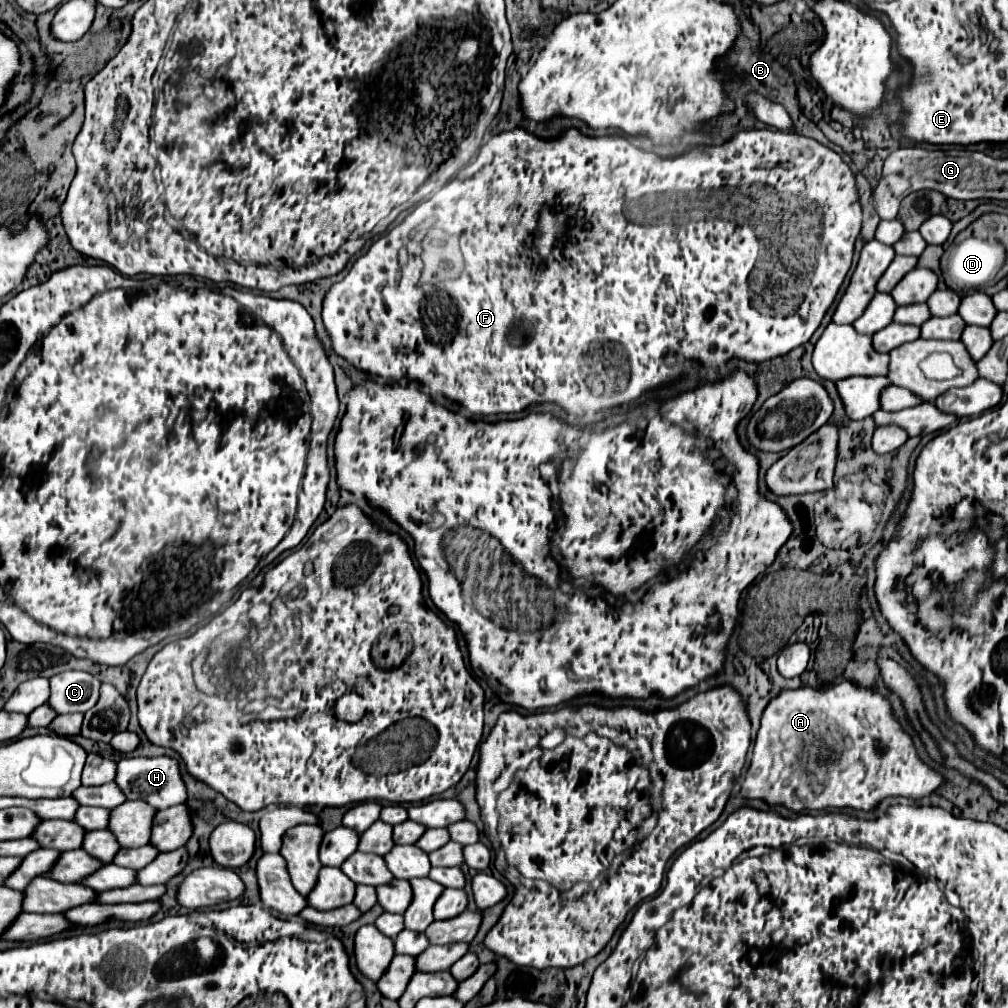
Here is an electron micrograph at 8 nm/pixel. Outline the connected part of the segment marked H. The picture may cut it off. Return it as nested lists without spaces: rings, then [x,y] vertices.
[[[124,757],[116,765],[114,783],[120,785],[126,799],[148,801],[154,809],[166,809],[186,801],[186,787],[180,777],[178,761],[172,757]]]

